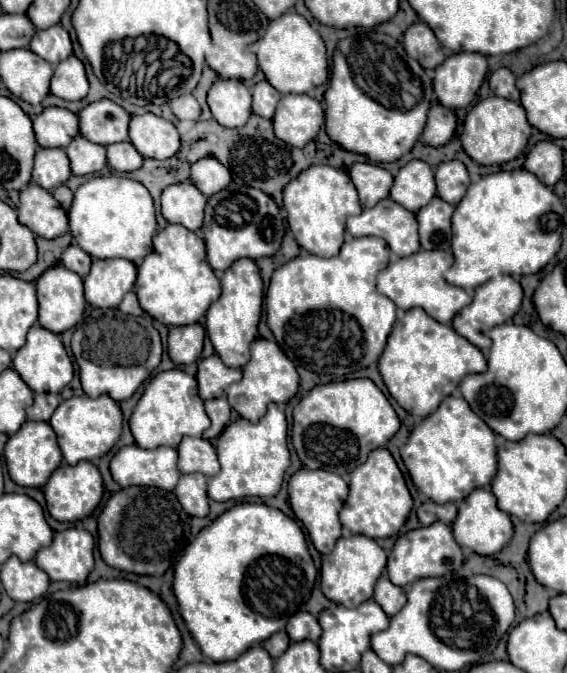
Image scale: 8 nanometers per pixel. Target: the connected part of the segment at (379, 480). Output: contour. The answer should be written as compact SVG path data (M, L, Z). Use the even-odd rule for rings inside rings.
M375 448L373 452L369 452L369 458L351 472L349 498L339 512L339 518L341 524L349 528L353 534L365 534L373 540L379 540L397 534L405 524L411 508L413 498L407 490L405 478L397 462L393 460L387 448Z

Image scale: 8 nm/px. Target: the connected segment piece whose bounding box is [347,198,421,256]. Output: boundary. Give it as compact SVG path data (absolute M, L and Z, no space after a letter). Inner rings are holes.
M391 198L381 200L373 208L365 208L357 216L347 218L347 230L353 236L379 236L397 256L419 252L417 218Z

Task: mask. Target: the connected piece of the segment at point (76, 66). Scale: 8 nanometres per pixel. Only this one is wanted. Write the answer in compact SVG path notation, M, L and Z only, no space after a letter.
M75 54L57 64L55 74L51 78L51 92L65 100L81 100L87 96L89 80L85 64Z

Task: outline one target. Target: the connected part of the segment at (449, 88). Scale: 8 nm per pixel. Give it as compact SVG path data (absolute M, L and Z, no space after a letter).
M473 52L451 54L435 68L433 90L447 108L467 108L487 74L487 58Z

